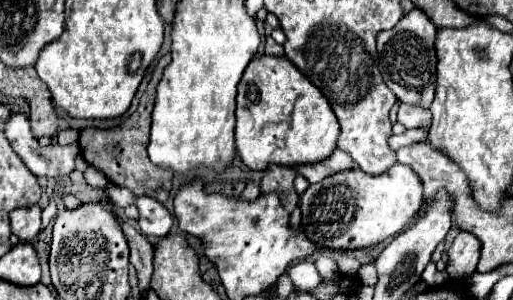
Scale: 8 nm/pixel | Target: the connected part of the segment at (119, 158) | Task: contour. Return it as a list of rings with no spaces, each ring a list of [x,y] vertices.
[[[157,65],[153,71],[153,77],[145,89],[143,99],[139,101],[137,113],[129,115],[125,119],[123,125],[119,127],[111,127],[111,129],[97,129],[97,127],[87,127],[81,131],[79,137],[79,149],[83,159],[95,167],[97,171],[101,171],[113,185],[119,187],[127,187],[135,197],[141,195],[149,195],[153,199],[157,199],[159,203],[165,203],[171,191],[171,171],[163,171],[161,167],[155,167],[153,163],[149,163],[147,157],[147,143],[149,143],[149,125],[151,125],[151,111],[153,111],[153,103],[155,103],[155,87],[161,81],[163,69],[167,65]]]

